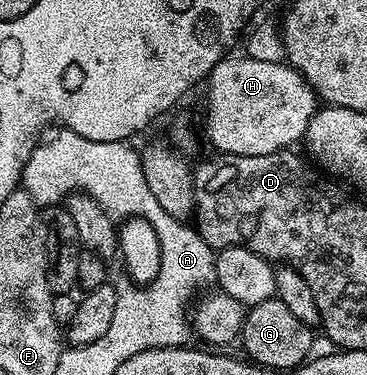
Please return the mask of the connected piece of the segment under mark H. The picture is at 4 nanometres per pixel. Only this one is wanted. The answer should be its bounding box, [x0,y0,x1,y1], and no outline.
[204,57,318,155]

